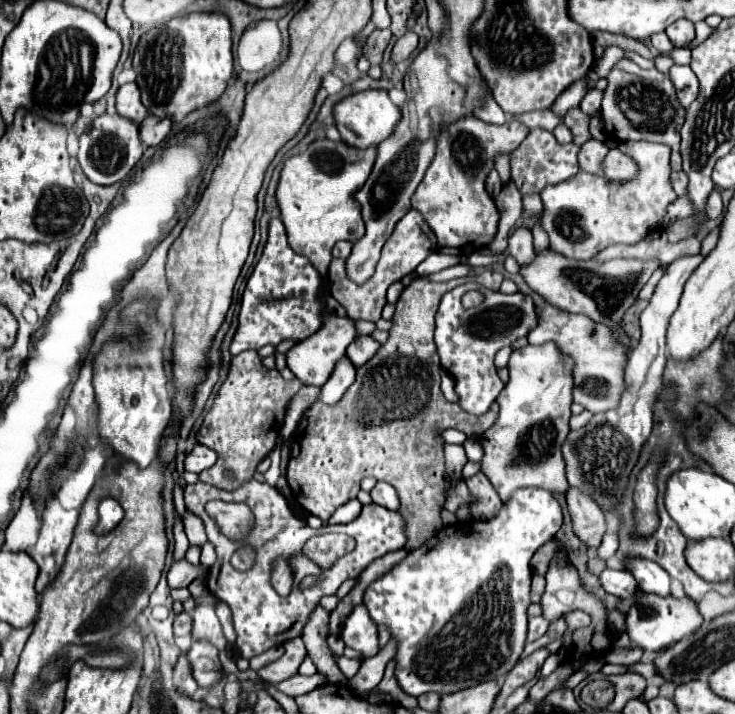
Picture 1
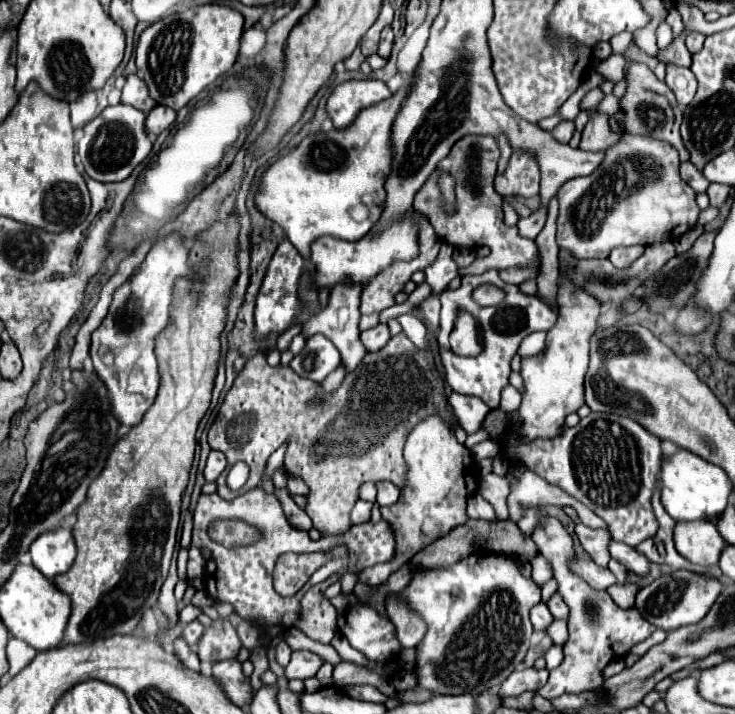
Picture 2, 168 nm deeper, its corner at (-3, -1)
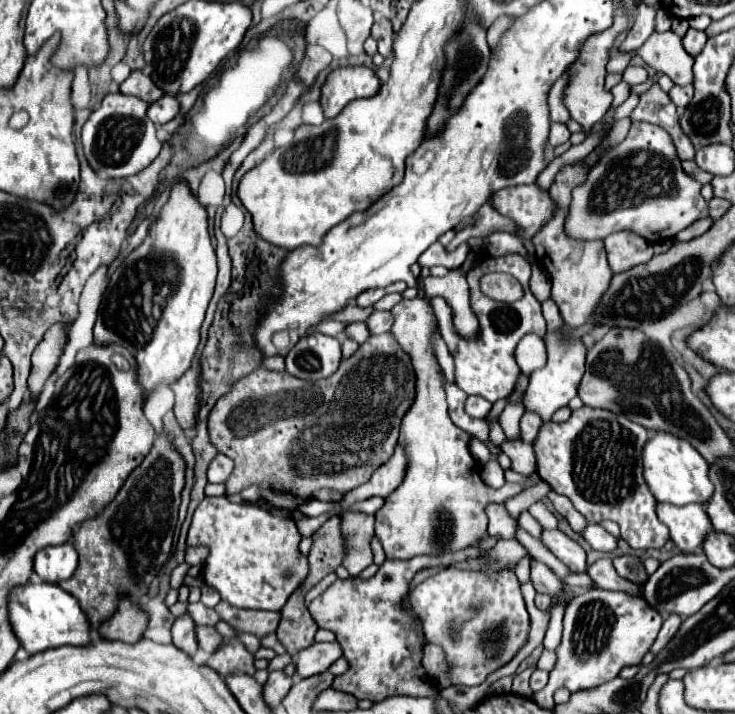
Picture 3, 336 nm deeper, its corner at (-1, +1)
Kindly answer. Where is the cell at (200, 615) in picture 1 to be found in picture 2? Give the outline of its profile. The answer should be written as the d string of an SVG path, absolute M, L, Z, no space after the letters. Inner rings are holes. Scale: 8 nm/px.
M223 614L223 620L215 620L211 628L205 630L201 642L199 642L199 658L201 658L201 674L211 676L211 666L221 660L237 658L241 650L241 640L227 620L227 614Z

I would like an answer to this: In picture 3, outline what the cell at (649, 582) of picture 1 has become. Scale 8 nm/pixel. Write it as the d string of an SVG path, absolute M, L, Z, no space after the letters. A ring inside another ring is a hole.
M589 524L587 532L583 534L583 538L589 542L589 546L593 550L599 550L599 552L613 552L613 550L617 550L617 538L611 536L599 524Z

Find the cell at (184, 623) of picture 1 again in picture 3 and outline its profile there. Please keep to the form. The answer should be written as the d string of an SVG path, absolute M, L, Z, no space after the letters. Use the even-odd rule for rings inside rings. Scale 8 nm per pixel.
M197 626L195 634L197 634L199 648L205 650L207 654L209 654L209 652L215 652L215 648L219 648L219 644L223 642L223 638L221 638L221 636L217 634L217 630L211 628L211 626Z

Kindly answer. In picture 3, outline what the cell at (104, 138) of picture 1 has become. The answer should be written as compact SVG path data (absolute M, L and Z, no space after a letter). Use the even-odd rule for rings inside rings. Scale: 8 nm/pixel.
M121 92L107 94L97 110L89 116L81 130L81 144L89 166L103 178L125 178L141 172L157 158L161 150L161 142L155 134L155 124L147 120L147 102L125 96Z

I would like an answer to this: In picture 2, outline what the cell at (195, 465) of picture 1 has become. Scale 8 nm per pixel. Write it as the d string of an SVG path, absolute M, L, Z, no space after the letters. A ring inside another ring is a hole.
M211 450L209 458L207 458L207 466L205 466L205 480L207 482L215 482L219 478L219 474L225 470L227 466L227 458L225 454L221 454L219 450Z

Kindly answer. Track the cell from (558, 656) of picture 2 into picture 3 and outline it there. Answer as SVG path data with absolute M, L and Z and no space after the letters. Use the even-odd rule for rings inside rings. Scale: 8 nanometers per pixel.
M565 604L557 606L551 614L551 622L549 622L549 630L545 634L545 640L543 640L543 646L545 650L557 650L557 646L561 644L561 620L563 620L563 610L565 610Z

